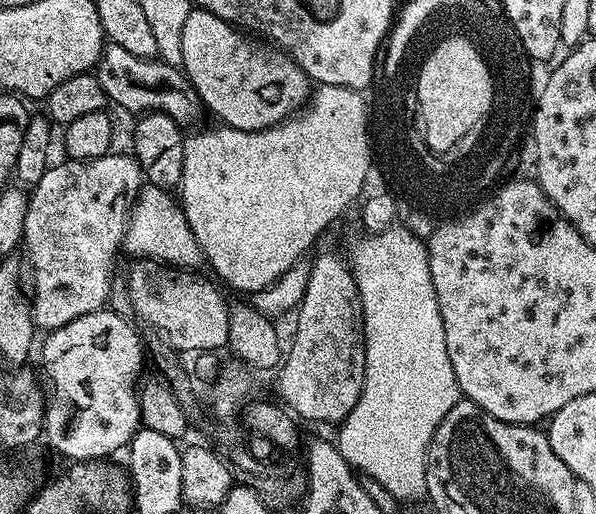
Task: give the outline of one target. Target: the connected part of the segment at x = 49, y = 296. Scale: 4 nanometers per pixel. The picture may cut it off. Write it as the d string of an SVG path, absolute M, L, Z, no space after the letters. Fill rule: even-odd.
M109 154L93 160L68 158L65 164L53 163L46 174L42 174L42 182L31 189L24 219L22 252L27 267L32 267L30 305L32 321L37 329L61 328L66 326L66 322L74 322L74 318L82 318L82 314L101 311L107 305L104 303L112 292L112 267L116 264L116 251L121 251L134 201L146 180L144 169L134 155L116 155Z

